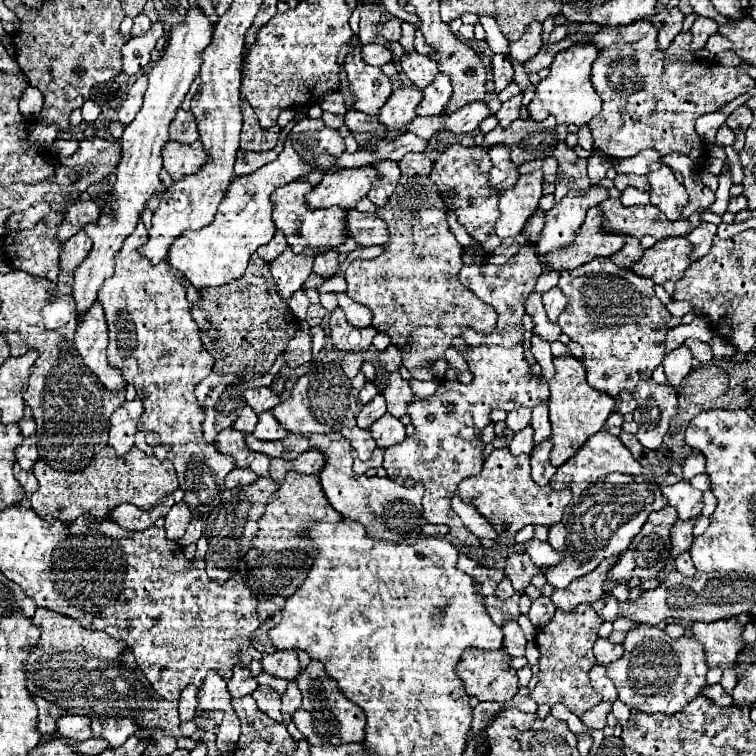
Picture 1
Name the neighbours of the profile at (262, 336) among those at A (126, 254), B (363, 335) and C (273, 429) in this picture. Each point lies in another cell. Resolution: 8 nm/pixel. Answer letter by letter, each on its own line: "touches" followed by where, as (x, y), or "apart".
A: touches (200, 339)
B: apart
C: apart

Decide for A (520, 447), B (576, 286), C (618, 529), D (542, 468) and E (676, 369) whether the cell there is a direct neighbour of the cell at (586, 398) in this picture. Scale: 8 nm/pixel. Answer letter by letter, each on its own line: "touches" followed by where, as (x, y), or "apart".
A: apart
B: touches (591, 385)
C: touches (580, 448)
D: touches (549, 455)
E: apart

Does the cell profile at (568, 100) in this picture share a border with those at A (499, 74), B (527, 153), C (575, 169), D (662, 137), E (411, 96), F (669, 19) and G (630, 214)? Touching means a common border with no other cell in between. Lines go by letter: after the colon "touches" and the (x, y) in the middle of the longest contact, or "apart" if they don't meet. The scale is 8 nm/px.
A: apart
B: touches (546, 117)
C: apart
D: touches (592, 82)
E: apart
F: apart
G: apart

